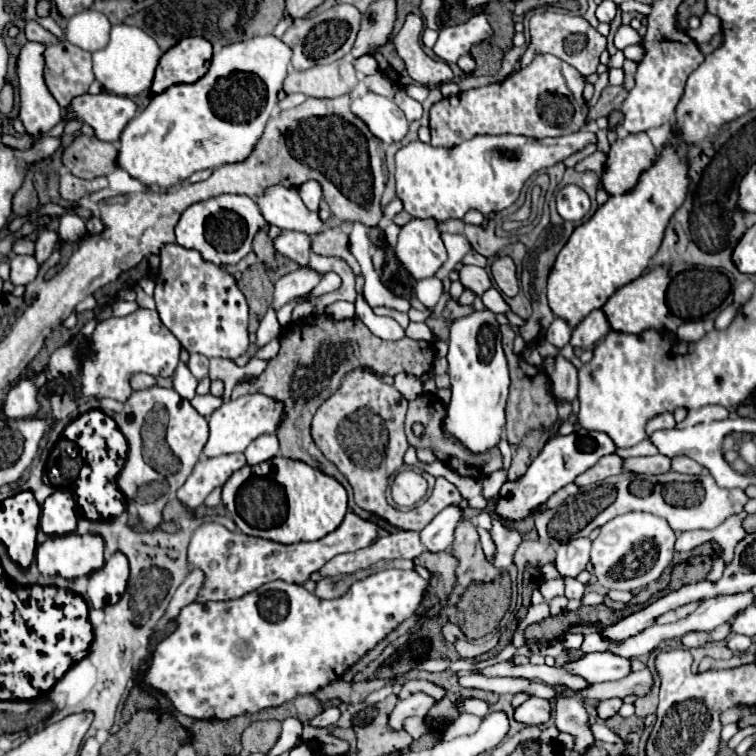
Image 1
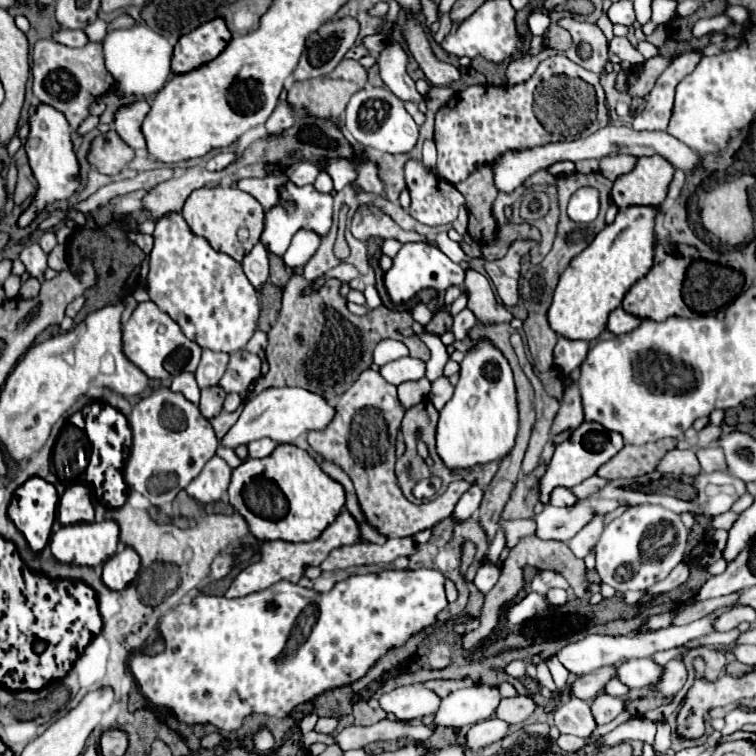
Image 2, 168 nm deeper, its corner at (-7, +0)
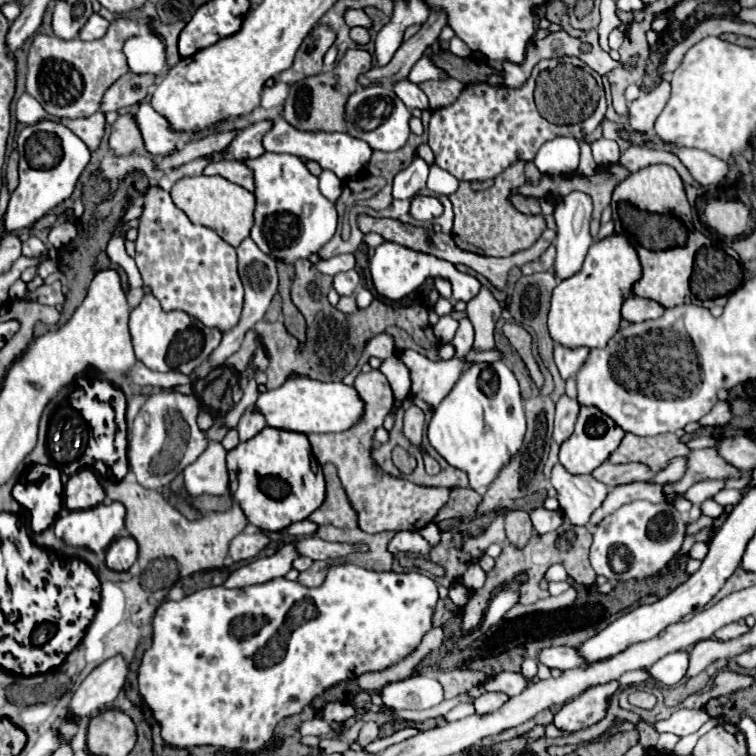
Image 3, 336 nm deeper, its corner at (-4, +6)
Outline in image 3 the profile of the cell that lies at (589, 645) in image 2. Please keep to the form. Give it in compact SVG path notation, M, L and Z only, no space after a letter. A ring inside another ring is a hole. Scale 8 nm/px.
M548 647L542 649L538 655L538 661L542 665L546 665L548 669L576 669L582 665L580 657L576 657L576 649L574 647Z

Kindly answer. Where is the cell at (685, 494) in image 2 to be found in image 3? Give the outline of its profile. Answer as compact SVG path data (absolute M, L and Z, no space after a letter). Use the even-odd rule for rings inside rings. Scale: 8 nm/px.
M540 507L540 509L530 511L530 521L534 525L534 531L538 535L544 535L544 533L550 533L550 531L558 529L560 523L562 523L562 517L560 517L558 511L548 511L548 509Z

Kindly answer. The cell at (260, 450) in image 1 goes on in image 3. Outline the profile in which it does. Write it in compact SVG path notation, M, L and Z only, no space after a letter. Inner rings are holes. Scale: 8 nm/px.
M250 405L250 407L244 411L242 419L240 419L240 425L238 425L240 441L248 441L248 439L254 437L256 433L260 433L260 429L266 425L264 415L258 413L258 411L254 411L254 409L256 409L256 407Z

